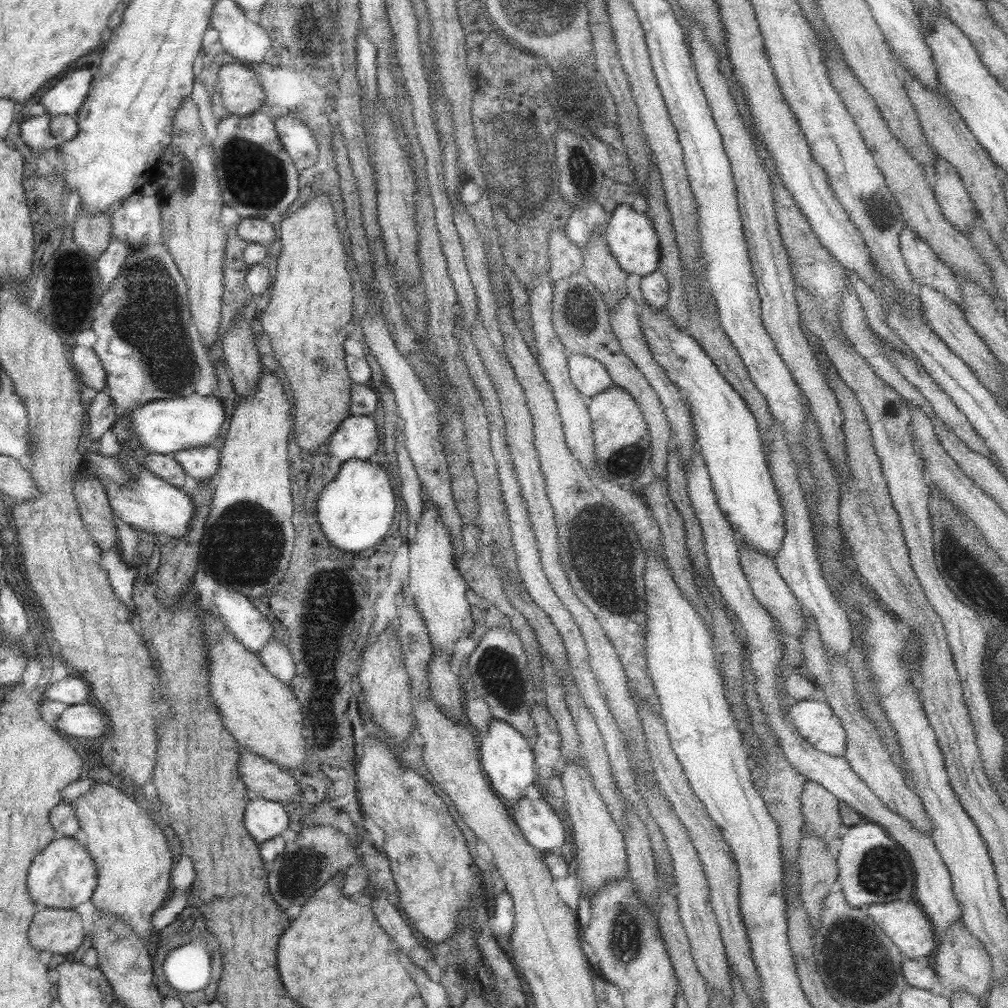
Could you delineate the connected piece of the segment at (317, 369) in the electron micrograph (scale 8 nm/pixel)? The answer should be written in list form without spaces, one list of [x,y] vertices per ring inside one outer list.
[[[317,196],[300,206],[293,214],[279,220],[277,238],[280,251],[276,258],[276,272],[273,276],[271,298],[267,302],[267,312],[259,312],[259,325],[269,336],[273,351],[273,365],[281,366],[293,398],[291,436],[295,444],[305,453],[324,450],[330,436],[339,424],[348,417],[350,384],[352,383],[344,365],[342,343],[347,336],[347,328],[353,312],[351,303],[353,282],[352,272],[347,265],[347,252],[343,248],[337,225],[334,223],[333,207],[327,198]]]

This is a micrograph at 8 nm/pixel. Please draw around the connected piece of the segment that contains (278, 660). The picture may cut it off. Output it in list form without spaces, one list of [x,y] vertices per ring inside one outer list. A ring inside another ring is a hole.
[[[269,638],[258,650],[258,657],[261,664],[281,682],[289,684],[294,675],[294,660],[286,646]]]

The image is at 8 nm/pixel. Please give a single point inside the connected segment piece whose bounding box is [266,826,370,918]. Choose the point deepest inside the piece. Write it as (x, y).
(317, 853)

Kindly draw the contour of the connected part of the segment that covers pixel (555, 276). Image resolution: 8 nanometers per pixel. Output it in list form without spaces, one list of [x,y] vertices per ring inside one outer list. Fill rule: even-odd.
[[[554,228],[549,232],[546,249],[551,282],[569,278],[581,270],[582,250],[564,235],[562,228]]]

